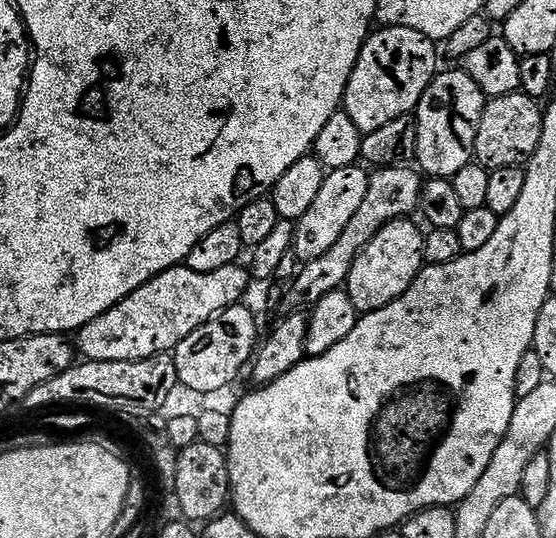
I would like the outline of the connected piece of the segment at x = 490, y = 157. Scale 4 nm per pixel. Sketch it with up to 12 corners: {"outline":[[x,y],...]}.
{"outline":[[523,92],[491,97],[470,150],[507,169],[540,142],[540,106]]}

